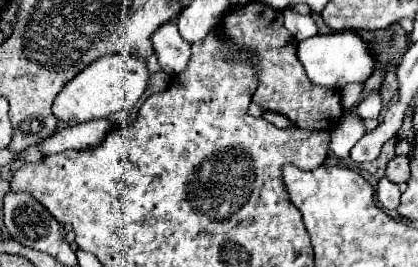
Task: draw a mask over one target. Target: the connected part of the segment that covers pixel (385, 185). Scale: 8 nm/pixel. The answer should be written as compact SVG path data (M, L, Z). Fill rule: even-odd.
M381 177L379 183L377 183L377 199L379 199L381 207L383 209L389 209L389 211L391 209L397 209L399 197L401 197L399 187L393 181L389 181L387 177Z

